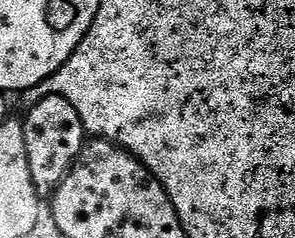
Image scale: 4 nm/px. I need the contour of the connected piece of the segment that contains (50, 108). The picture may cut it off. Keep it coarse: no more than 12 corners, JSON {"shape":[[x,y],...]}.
{"shape":[[50,95],[21,120],[32,181],[50,197],[89,136]]}

